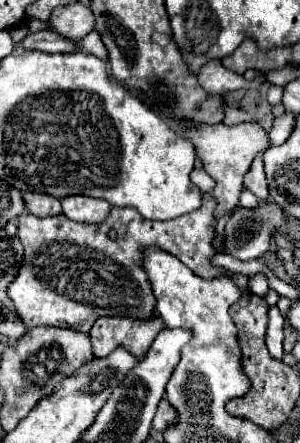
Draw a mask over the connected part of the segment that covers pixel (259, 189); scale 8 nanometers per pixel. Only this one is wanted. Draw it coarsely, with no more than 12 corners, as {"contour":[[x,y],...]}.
{"contour":[[262,154],[252,160],[244,174],[244,188],[260,200],[268,198]]}

